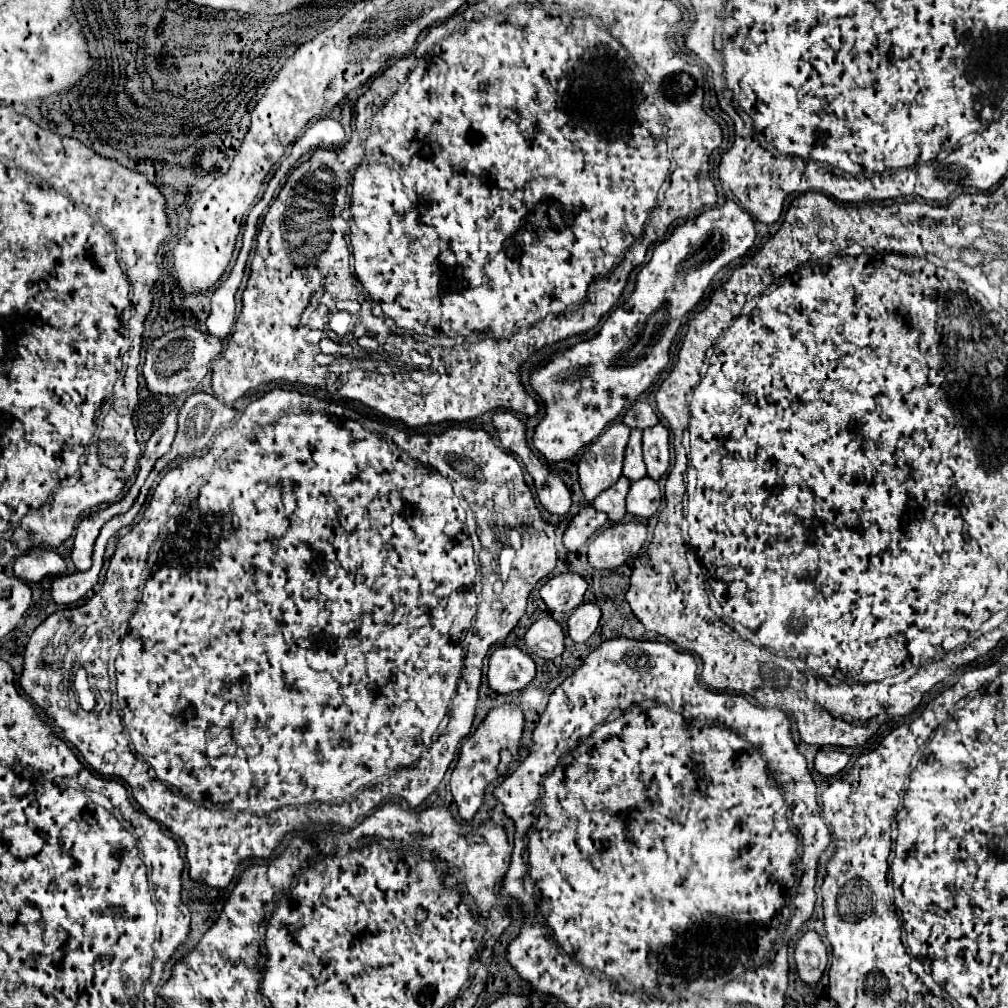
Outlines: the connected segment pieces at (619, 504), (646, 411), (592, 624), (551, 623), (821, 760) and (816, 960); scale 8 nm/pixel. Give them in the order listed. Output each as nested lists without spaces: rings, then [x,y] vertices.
[[[619,477],[619,481],[615,485],[611,485],[611,489],[605,489],[603,493],[599,493],[599,497],[595,497],[595,509],[603,511],[609,515],[609,519],[613,523],[619,523],[625,519],[625,497],[629,493],[629,485],[631,481],[627,481],[627,477]]]
[[[637,401],[633,407],[627,409],[627,413],[623,415],[623,423],[629,425],[631,429],[633,427],[639,427],[639,429],[645,429],[645,427],[653,427],[655,423],[659,423],[653,407],[647,403],[647,401]]]
[[[583,603],[579,605],[569,621],[567,621],[567,627],[569,627],[569,637],[575,641],[575,643],[585,643],[597,629],[599,625],[599,619],[601,619],[601,611],[595,603]]]
[[[543,617],[529,627],[525,635],[525,643],[533,655],[543,659],[555,659],[563,653],[565,633],[555,619]]]
[[[821,749],[815,755],[815,769],[825,777],[833,777],[833,775],[839,775],[845,769],[847,761],[849,761],[849,755],[845,751]]]
[[[805,931],[795,943],[795,961],[801,979],[809,985],[817,983],[827,965],[827,949],[817,931]]]

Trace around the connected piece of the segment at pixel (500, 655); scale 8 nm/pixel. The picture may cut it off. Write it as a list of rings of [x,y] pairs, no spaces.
[[[501,645],[489,657],[487,677],[497,693],[519,691],[535,677],[535,661],[515,645]]]

